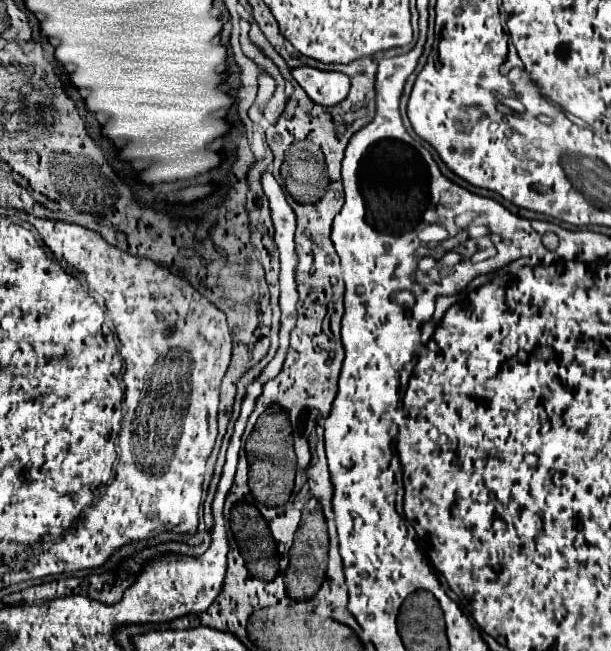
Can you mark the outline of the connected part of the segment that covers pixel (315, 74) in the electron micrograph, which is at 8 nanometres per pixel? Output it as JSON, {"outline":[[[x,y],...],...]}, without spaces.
{"outline":[[[296,67],[292,77],[308,93],[308,97],[324,107],[338,105],[350,91],[350,79],[344,73],[320,71],[314,67]]]}

